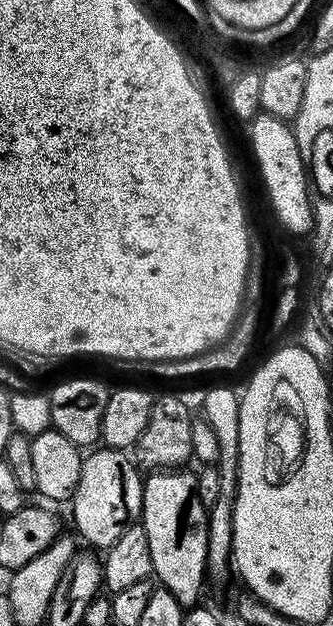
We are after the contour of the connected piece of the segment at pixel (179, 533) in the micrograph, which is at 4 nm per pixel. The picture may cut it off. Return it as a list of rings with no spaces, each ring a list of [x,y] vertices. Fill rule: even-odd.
[[[172,469],[148,474],[143,481],[143,514],[141,525],[149,537],[149,553],[153,557],[153,575],[160,579],[162,590],[173,593],[184,609],[200,602],[203,583],[207,579],[209,511],[198,496],[198,481],[187,469]]]

